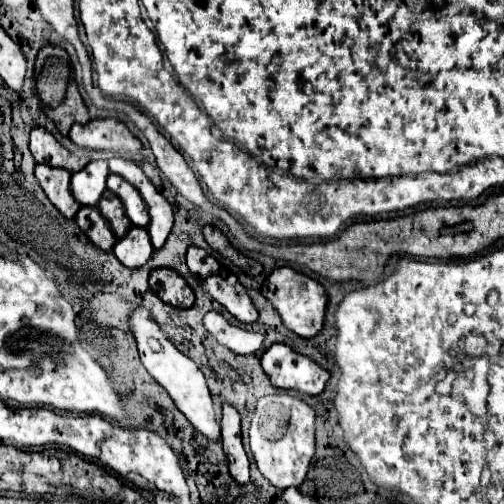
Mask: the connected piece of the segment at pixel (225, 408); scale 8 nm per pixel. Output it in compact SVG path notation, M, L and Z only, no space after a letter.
M222 403L222 421L220 421L220 425L222 425L222 445L224 445L224 453L228 457L230 473L240 485L248 483L248 479L250 479L250 463L248 463L246 451L242 447L240 415L228 403Z

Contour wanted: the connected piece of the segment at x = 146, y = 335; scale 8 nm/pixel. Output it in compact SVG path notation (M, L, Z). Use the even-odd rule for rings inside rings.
M136 307L130 311L128 325L136 339L140 359L142 359L142 365L146 367L146 371L156 379L158 385L162 385L168 391L168 395L172 397L176 407L188 417L188 421L196 427L196 431L200 431L208 439L214 439L214 441L220 439L220 425L214 415L210 391L208 391L204 373L196 367L196 363L192 359L188 359L182 351L176 349L176 345L168 339L168 335L158 327L158 323L150 315L150 311L146 311L144 307Z

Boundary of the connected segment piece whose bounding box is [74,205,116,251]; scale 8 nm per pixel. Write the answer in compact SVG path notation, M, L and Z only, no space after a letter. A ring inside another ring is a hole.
M88 205L88 207L80 207L78 213L76 213L76 223L78 227L88 235L88 239L104 249L104 251L110 251L116 243L116 237L112 235L112 229L108 227L106 219L100 215L100 209L96 205Z

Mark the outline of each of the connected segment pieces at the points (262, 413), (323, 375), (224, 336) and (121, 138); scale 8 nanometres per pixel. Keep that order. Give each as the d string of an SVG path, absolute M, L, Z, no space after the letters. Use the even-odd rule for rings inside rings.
M274 393L258 399L256 413L250 425L250 449L260 473L272 485L288 489L300 487L300 483L304 481L310 459L316 453L314 419L316 411L288 393Z
M274 343L262 355L262 367L274 387L296 389L308 395L320 395L330 379L330 373L310 357L292 351L284 343Z
M216 311L206 313L204 327L216 337L218 343L226 345L228 349L232 349L238 355L250 355L250 353L258 351L262 347L262 341L264 341L264 335L262 333L254 333L254 331L240 329L240 327L228 323Z
M92 119L84 125L76 123L70 129L70 139L80 147L90 149L118 149L118 151L142 151L142 143L130 133L130 129L116 119Z

